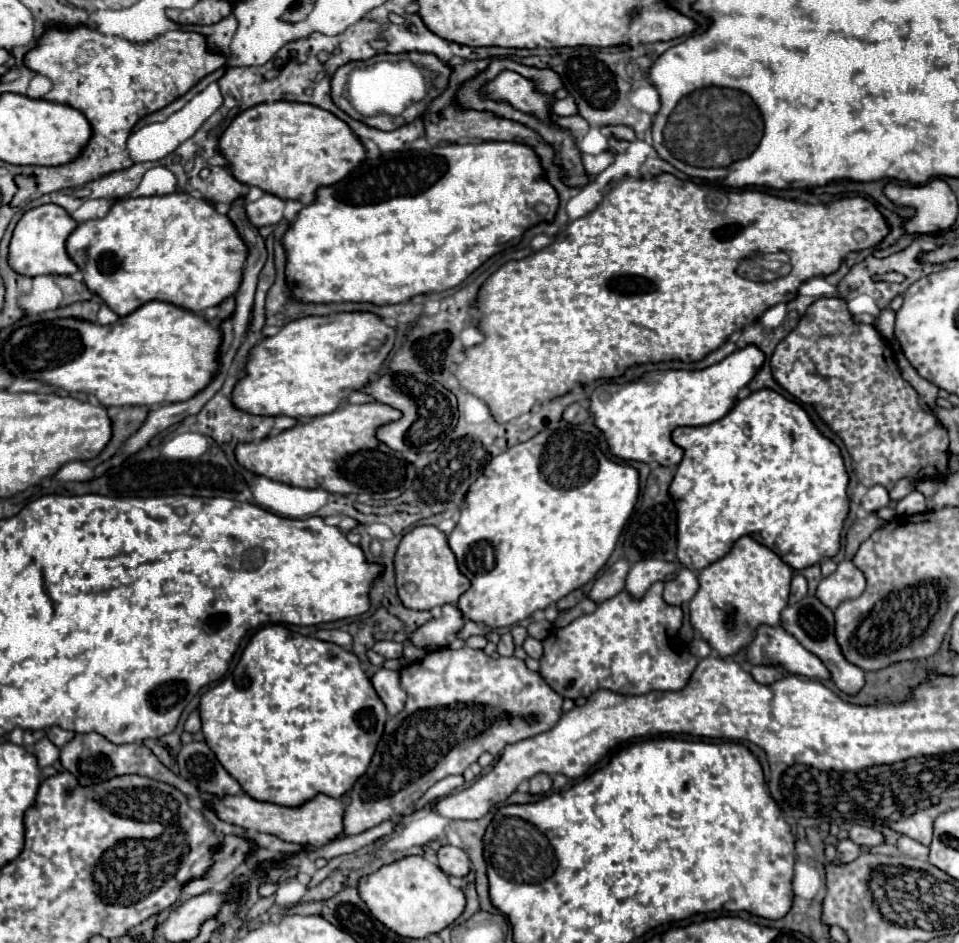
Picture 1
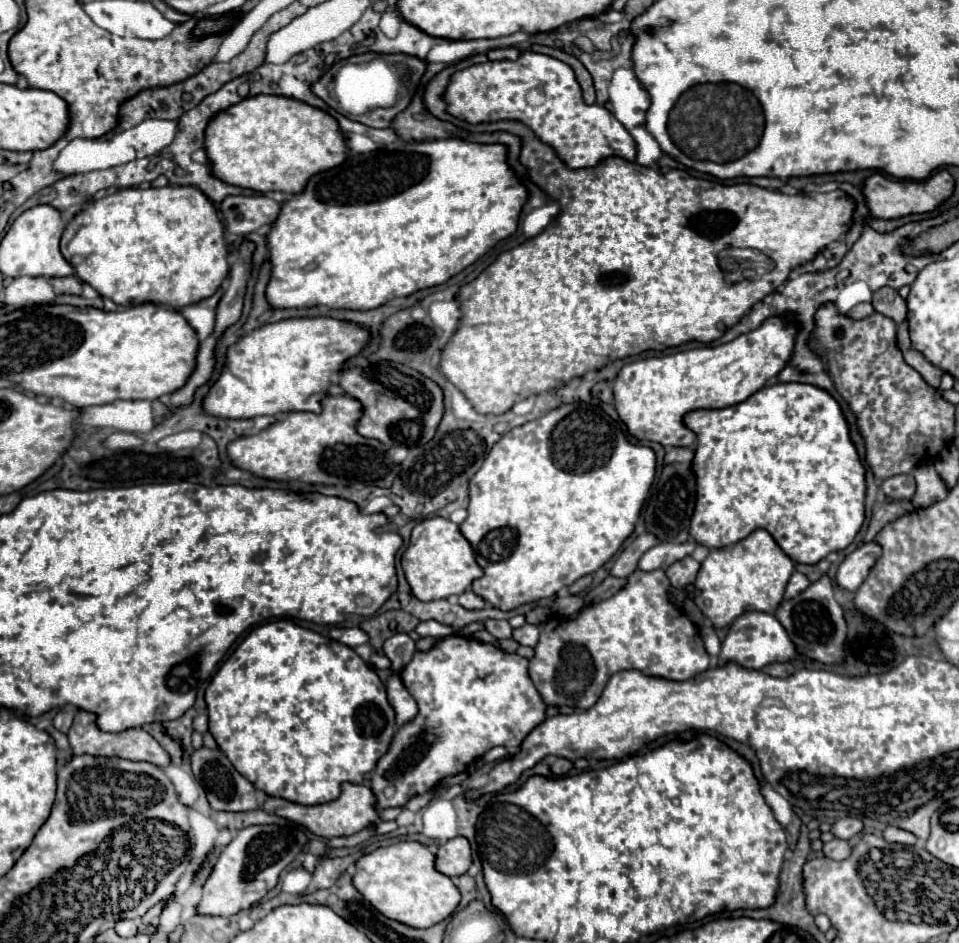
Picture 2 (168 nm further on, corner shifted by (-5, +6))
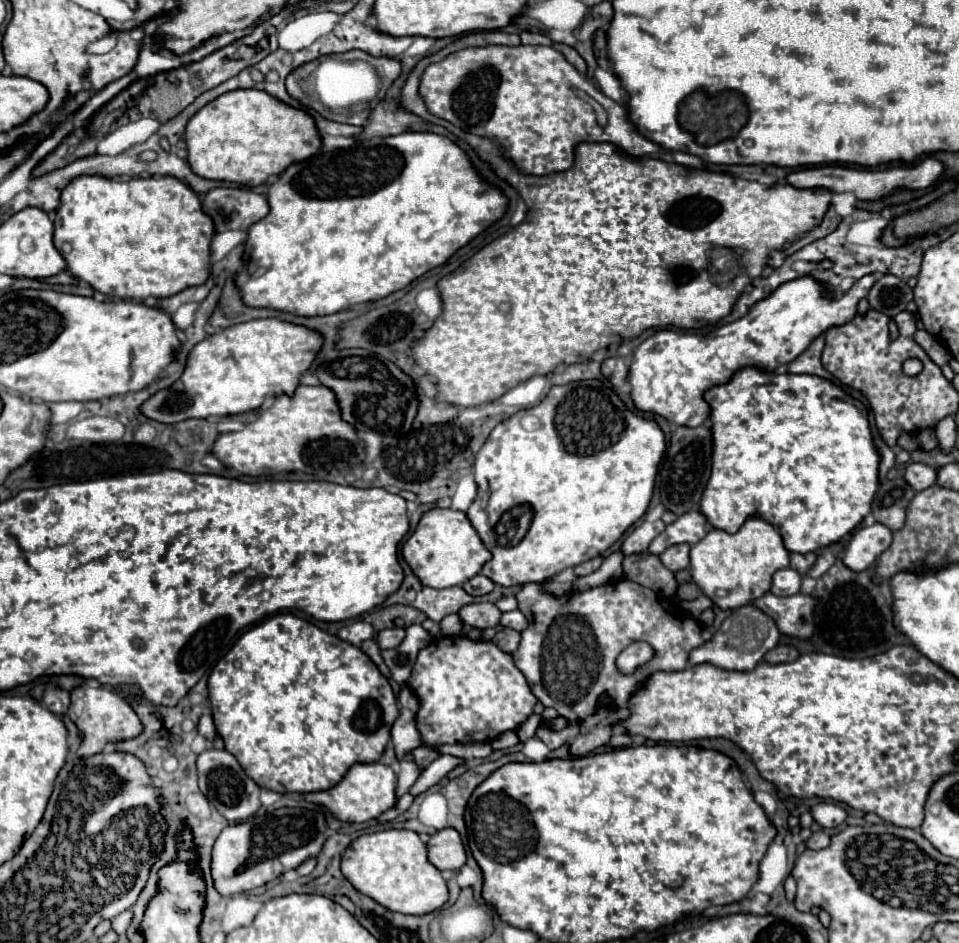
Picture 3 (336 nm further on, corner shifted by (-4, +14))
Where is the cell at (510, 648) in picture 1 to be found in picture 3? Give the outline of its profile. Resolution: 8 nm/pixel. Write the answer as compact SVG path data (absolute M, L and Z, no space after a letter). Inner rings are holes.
M489 602L469 604L469 606L463 606L459 610L461 620L467 622L469 626L475 626L475 628L493 628L493 626L497 626L501 614L503 612L495 604L489 604Z

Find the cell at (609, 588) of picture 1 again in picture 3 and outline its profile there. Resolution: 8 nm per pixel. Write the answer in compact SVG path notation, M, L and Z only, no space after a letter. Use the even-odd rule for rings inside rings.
M657 520L653 522L641 522L637 528L633 528L633 532L627 534L627 538L621 544L621 552L623 556L631 556L631 554L639 554L639 552L647 552L651 540L661 534L665 530L665 522ZM655 526L655 528L653 528Z

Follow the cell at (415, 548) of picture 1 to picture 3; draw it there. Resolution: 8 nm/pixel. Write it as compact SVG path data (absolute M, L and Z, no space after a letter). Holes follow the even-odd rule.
M433 508L425 512L411 534L411 538L401 548L403 560L411 566L413 574L421 580L423 586L431 588L451 588L461 586L469 578L477 576L483 564L491 558L489 550L483 546L479 534L467 520L465 512Z

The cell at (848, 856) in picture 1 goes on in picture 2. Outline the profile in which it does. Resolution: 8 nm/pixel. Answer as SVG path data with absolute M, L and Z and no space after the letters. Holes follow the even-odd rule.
M834 838L834 840L826 842L824 848L822 848L824 856L828 856L832 860L844 860L844 858L848 858L850 850L852 850L850 844L846 840L840 840L840 838Z

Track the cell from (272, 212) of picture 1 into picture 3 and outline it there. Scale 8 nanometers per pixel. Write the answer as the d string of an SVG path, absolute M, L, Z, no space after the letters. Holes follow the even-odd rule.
M246 187L238 188L215 188L205 196L203 210L213 218L215 230L247 230L251 224L259 222L269 214L269 202L263 194L255 194L251 189Z

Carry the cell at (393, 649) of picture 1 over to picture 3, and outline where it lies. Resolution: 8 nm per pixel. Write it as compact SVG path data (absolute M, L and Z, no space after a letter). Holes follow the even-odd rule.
M387 628L387 630L381 630L377 634L377 638L379 638L379 648L397 648L405 638L405 630L403 628Z

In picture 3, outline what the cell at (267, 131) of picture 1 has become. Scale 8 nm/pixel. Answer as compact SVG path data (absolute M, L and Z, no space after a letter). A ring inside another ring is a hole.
M233 90L203 106L185 130L187 160L193 172L209 180L259 186L287 166L303 162L321 150L315 118L295 106L271 98L263 90Z

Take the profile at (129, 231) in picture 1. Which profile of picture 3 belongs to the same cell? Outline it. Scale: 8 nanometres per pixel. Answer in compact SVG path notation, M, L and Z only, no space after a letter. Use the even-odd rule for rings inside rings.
M79 176L75 178L61 194L61 206L57 210L57 218L55 218L55 248L61 252L61 256L67 260L69 272L81 280L85 280L87 284L91 284L93 290L99 290L103 294L109 296L119 296L119 298L137 298L137 300L145 300L149 296L155 298L169 298L173 294L179 294L181 290L189 288L189 286L201 286L207 282L209 272L211 272L211 240L215 236L215 224L211 222L209 214L203 214L201 208L201 200L199 196L183 182L179 182L177 178L171 176L157 176L157 178L131 178L127 182L119 182L119 180L107 180L101 176Z

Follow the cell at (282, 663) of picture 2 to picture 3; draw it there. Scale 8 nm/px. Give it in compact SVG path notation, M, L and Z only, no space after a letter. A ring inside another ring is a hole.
M281 612L275 616L269 616L265 620L261 620L259 624L255 624L249 632L245 632L235 646L217 662L217 666L213 668L211 676L209 676L209 702L211 702L211 712L213 712L213 720L217 726L219 736L225 742L225 750L231 752L237 762L243 766L243 770L247 770L247 776L251 776L261 788L267 790L275 790L275 792L319 792L319 790L329 790L335 784L341 782L341 778L345 776L345 772L353 766L353 764L367 764L367 762L379 762L387 740L391 738L391 726L399 714L397 708L397 698L393 694L393 688L389 684L389 680L379 672L379 668L373 664L373 660L363 654L357 646L351 646L349 642L339 640L337 636L323 632L321 628L317 628L315 624L301 620L289 612Z

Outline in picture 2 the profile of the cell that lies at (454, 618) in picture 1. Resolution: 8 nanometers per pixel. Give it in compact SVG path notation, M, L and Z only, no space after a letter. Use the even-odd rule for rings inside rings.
M468 588L464 594L458 596L458 604L464 606L464 608L468 608L468 610L478 610L478 608L484 608L486 602L484 602L478 594L474 594L474 592Z

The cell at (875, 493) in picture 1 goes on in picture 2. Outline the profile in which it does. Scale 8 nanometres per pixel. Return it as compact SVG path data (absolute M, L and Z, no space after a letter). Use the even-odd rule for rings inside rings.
M912 474L892 476L892 478L884 480L880 486L888 498L896 498L896 500L902 500L902 498L910 500L916 492L916 480Z

